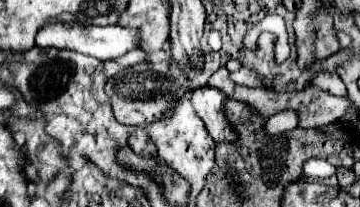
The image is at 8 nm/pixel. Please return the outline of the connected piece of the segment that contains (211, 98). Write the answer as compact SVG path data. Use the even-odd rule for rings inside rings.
M209 86L197 88L191 94L191 104L193 104L197 116L205 122L205 128L213 136L213 140L215 142L223 142L223 140L237 142L239 132L229 124L225 112L221 108L221 102L225 102L225 100L227 100L227 94L223 94L217 88L209 88Z

